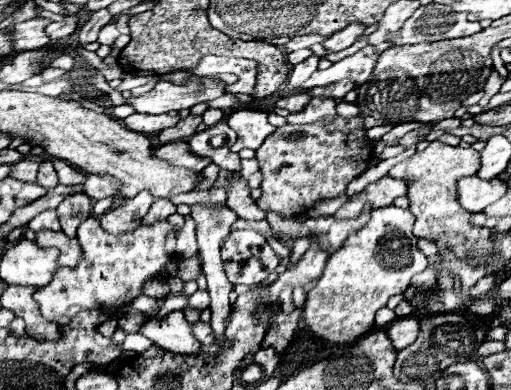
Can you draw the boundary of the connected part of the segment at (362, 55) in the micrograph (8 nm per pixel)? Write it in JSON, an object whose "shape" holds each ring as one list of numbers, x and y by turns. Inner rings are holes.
{"shape":[[366,46,360,52,332,64,328,70,316,70,302,86,304,86,304,90,310,90,314,86,332,84,332,82,338,82,344,78,352,78,360,86,360,82,364,82,364,78,370,76,370,72,376,64,376,58,378,58,378,54,374,54,374,48]]}

